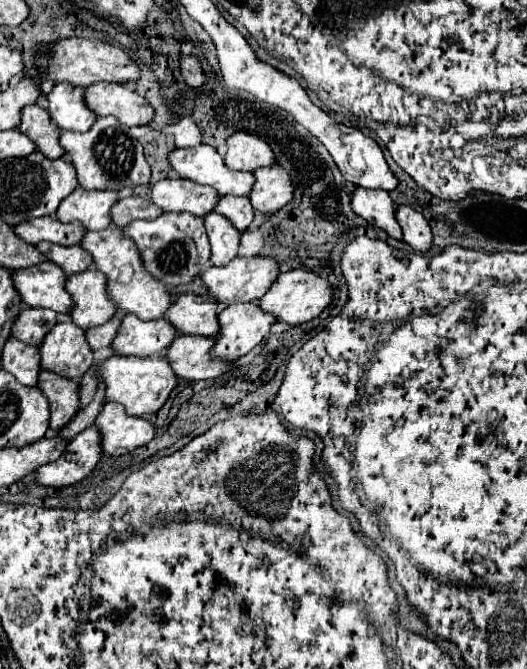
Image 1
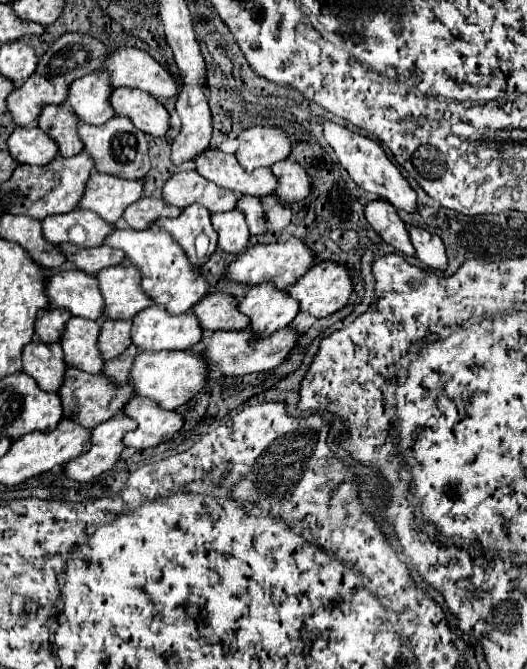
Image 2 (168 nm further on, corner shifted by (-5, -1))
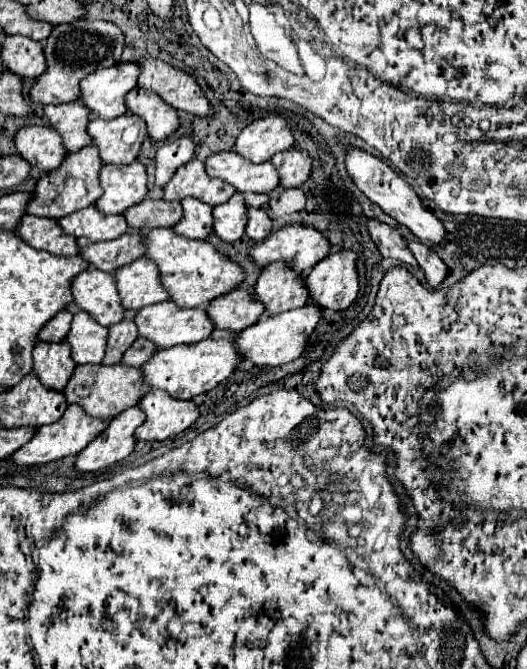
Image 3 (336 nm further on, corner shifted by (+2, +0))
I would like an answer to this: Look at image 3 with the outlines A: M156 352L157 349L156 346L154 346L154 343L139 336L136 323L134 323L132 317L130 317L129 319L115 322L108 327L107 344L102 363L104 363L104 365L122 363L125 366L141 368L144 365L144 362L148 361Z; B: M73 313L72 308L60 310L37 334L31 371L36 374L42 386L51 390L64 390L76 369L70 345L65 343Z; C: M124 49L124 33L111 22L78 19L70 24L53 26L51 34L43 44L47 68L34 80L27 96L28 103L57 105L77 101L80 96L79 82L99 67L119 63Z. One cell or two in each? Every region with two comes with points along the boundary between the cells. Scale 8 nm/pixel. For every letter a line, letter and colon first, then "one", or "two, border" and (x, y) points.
A: two, border (139, 337), (123, 352), (120, 359), (121, 362)
B: two, border (37, 341), (51, 341), (64, 341)
C: one

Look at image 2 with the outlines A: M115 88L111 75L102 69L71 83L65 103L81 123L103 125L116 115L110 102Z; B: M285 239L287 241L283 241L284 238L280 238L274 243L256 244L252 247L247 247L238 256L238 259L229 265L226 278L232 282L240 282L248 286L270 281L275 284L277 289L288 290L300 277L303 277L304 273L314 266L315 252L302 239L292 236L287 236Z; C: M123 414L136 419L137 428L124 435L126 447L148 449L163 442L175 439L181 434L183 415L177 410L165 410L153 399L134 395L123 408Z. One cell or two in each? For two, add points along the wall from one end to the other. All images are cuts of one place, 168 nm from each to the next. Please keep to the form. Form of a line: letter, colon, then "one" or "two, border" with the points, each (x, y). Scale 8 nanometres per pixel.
A: one
B: one
C: one

